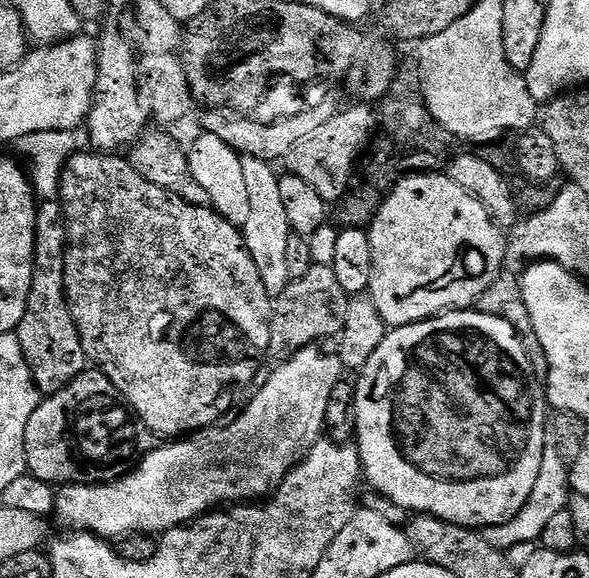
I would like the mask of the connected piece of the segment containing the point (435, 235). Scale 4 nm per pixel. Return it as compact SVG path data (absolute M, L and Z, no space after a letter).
M415 174L406 177L390 191L372 223L368 226L372 246L372 278L368 295L380 310L380 318L390 328L418 324L443 312L471 307L497 276L503 275L506 240L503 229L484 210L472 194L468 194L446 174Z

